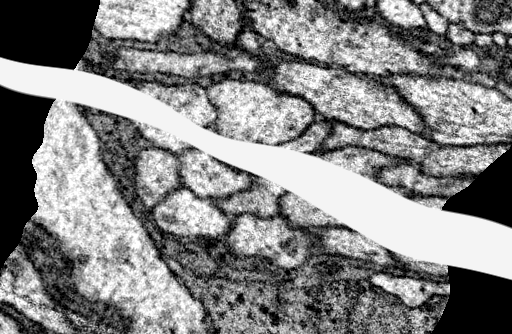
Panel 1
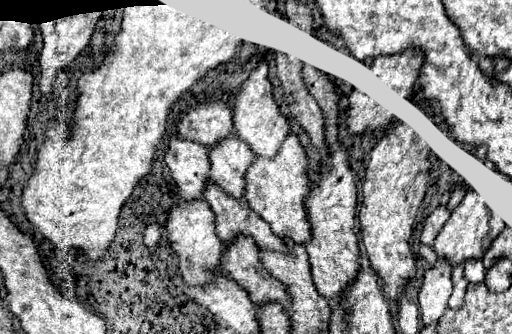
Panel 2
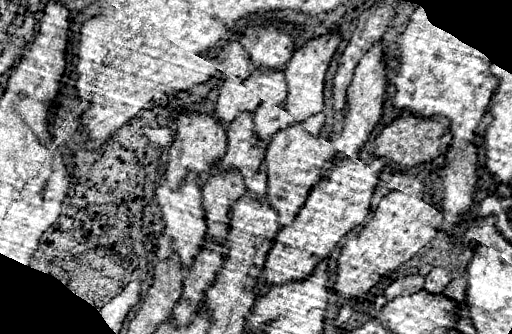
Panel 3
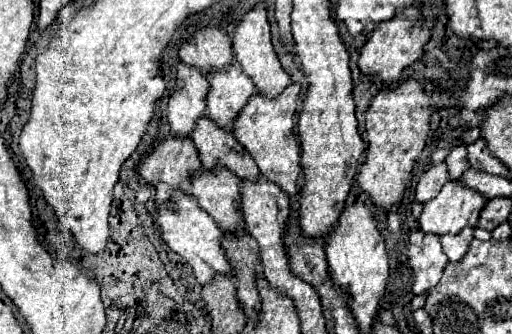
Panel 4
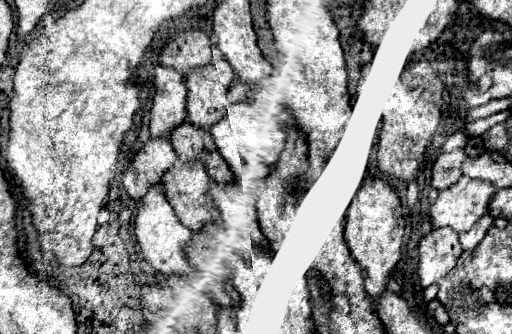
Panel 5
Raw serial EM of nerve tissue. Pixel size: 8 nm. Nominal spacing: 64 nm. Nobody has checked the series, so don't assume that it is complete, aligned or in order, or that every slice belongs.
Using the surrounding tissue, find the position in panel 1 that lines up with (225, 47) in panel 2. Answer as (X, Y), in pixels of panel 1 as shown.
(84, 141)

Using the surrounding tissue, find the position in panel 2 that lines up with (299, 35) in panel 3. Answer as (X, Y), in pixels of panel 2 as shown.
(223, 83)

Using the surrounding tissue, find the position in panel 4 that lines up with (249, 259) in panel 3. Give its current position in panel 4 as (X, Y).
(289, 247)

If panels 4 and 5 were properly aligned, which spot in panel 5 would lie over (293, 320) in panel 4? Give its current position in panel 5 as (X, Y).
(306, 306)

